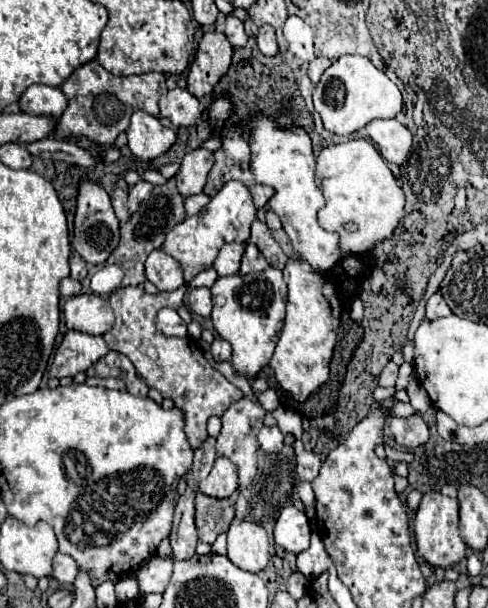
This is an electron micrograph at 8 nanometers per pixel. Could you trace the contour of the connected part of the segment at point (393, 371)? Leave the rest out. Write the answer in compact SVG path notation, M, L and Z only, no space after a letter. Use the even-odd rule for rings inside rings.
M389 361L383 369L383 373L379 375L379 387L395 387L397 371L399 371L399 367L393 361Z

